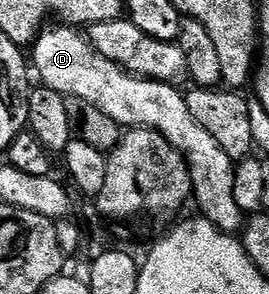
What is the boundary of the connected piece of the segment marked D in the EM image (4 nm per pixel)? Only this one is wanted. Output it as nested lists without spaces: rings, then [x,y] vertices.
[[[46,27],[31,45],[31,51],[33,51],[33,56],[31,52],[31,64],[36,75],[37,72],[41,75],[40,83],[44,87],[60,92],[66,98],[71,96],[83,98],[83,102],[91,102],[91,106],[99,106],[99,110],[103,110],[103,114],[109,115],[110,118],[115,118],[115,122],[120,124],[122,129],[150,128],[161,134],[184,158],[185,165],[189,168],[193,183],[192,199],[195,204],[197,200],[197,208],[201,211],[198,213],[204,219],[210,220],[221,232],[240,233],[247,216],[246,213],[239,210],[239,206],[235,202],[235,174],[233,173],[235,162],[225,153],[223,146],[219,146],[219,142],[215,142],[215,138],[211,138],[211,134],[207,134],[207,130],[203,130],[203,126],[199,126],[199,122],[195,122],[191,110],[187,110],[187,102],[182,89],[177,89],[177,86],[173,84],[164,84],[158,80],[146,80],[143,76],[134,76],[132,72],[126,72],[115,62],[99,55],[90,44],[88,35],[81,33],[80,36],[77,33],[80,31],[76,27],[57,27],[61,28]]]

